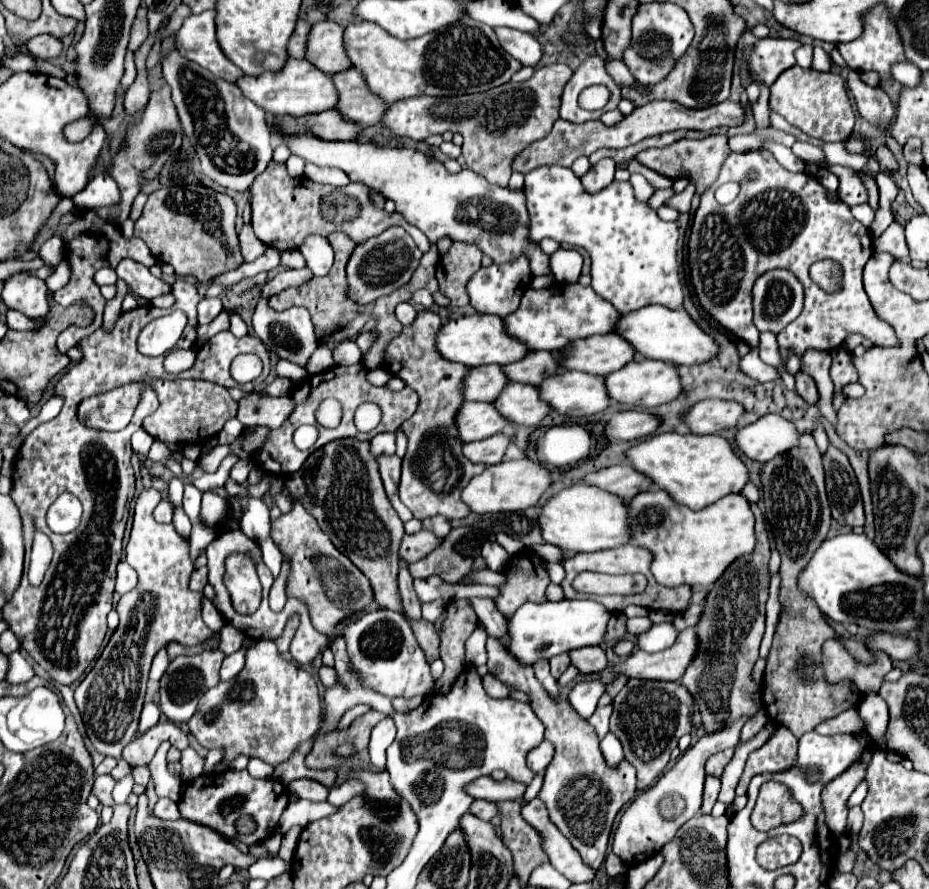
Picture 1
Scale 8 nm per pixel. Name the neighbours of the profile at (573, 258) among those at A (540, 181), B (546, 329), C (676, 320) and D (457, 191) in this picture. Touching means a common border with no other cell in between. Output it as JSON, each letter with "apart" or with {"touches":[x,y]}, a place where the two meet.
{"A":{"touches":[572,247]},"B":{"touches":[566,282]},"C":"apart","D":{"touches":[549,265]}}

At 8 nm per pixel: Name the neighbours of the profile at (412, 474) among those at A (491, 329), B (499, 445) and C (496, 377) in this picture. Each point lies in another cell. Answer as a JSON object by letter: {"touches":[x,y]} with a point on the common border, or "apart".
{"A":{"touches":[443,357]},"B":{"touches":[469,460]},"C":{"touches":[459,384]}}

